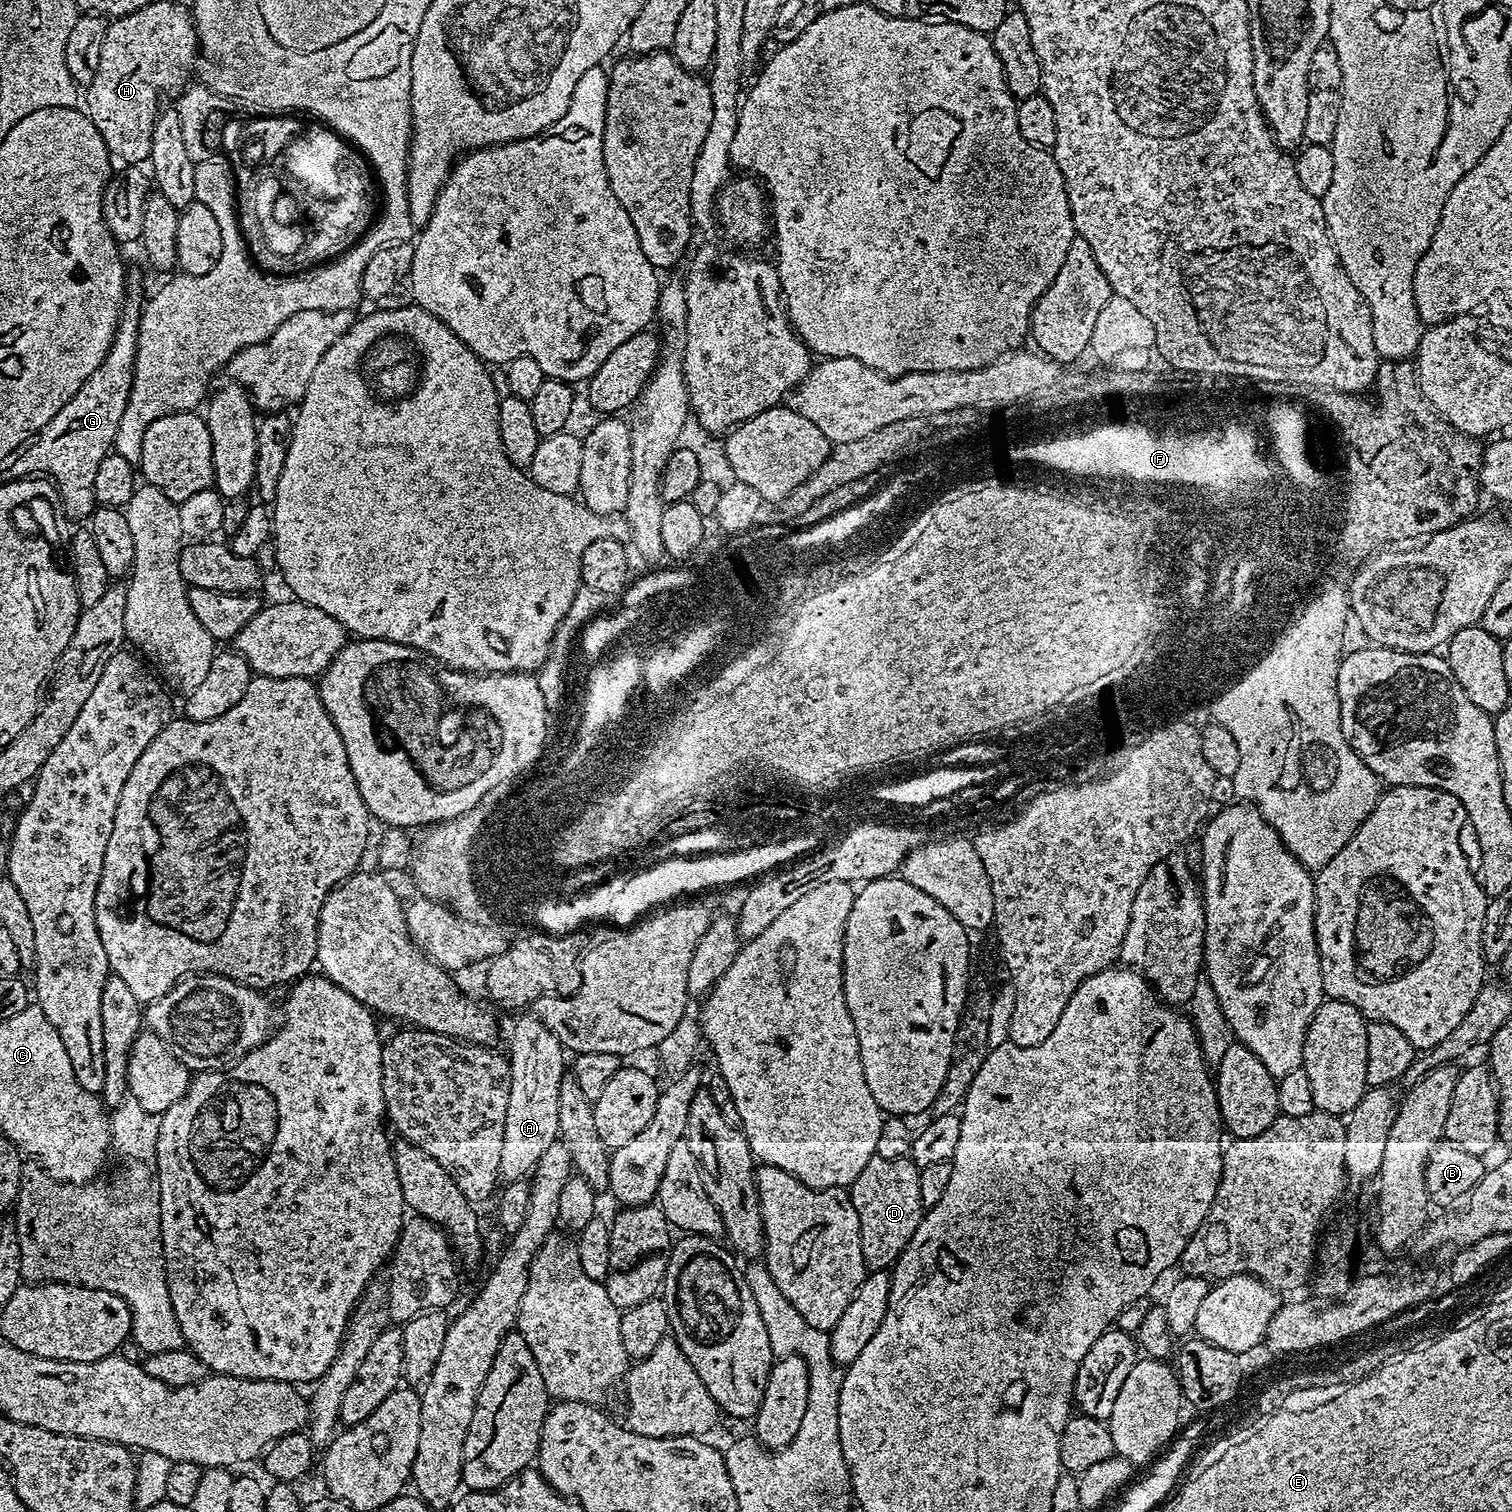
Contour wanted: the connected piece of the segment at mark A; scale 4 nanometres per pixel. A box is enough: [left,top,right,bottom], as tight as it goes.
[500,1013,566,1184]

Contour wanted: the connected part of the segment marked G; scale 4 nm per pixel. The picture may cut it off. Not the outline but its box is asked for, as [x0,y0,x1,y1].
[7,277,142,521]

